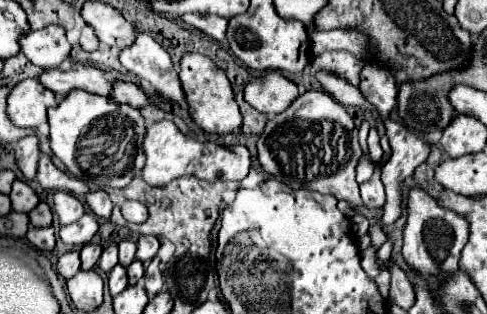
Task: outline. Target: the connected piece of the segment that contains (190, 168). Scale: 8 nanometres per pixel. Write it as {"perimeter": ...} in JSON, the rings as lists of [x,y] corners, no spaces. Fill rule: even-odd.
{"perimeter":[[[159,121],[147,127],[145,135],[145,171],[143,179],[153,187],[163,187],[183,175],[195,175],[203,181],[241,181],[247,177],[251,167],[251,155],[247,147],[237,145],[233,149],[211,143],[211,141],[195,141],[183,135],[173,121]]]}

